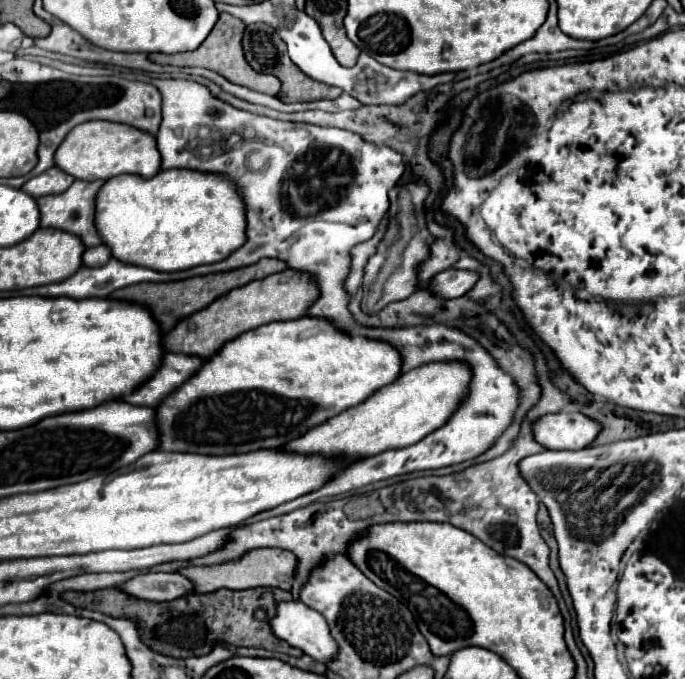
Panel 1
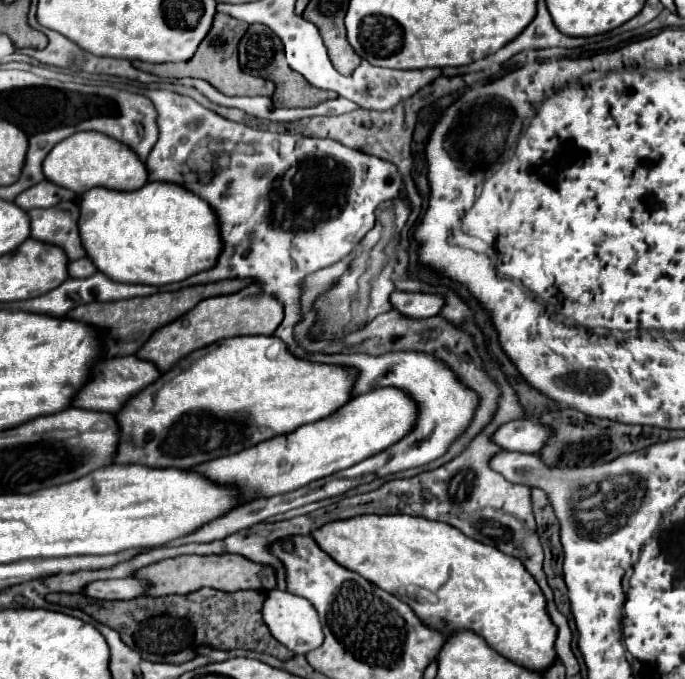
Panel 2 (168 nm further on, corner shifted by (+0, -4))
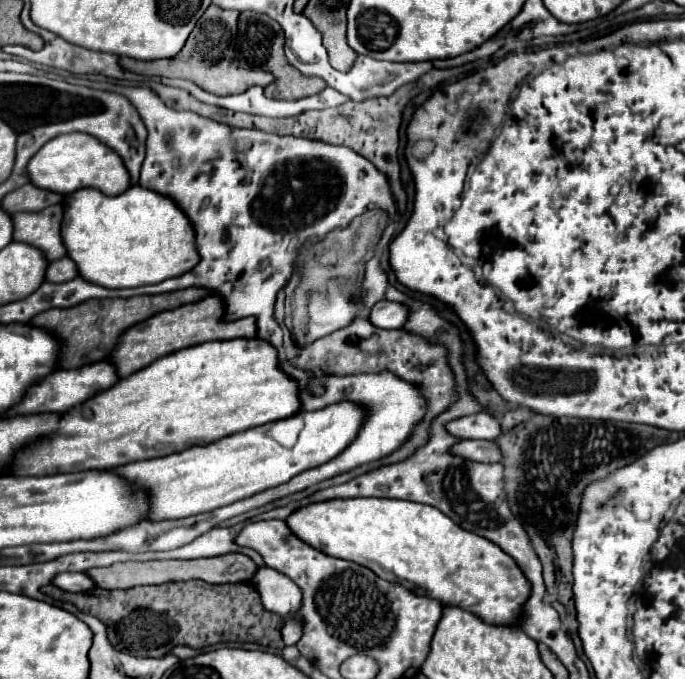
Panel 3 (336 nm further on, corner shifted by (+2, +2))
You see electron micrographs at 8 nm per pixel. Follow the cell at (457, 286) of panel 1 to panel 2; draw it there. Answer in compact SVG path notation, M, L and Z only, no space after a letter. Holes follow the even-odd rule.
M394 291L390 295L392 309L398 309L398 313L404 313L404 317L434 317L442 309L444 301L440 295L428 295L428 293L402 293Z

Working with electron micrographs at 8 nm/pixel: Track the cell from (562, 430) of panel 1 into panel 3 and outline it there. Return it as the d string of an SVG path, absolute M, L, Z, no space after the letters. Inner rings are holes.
M476 413L448 423L448 431L460 439L488 439L496 441L502 433L500 421L490 413Z

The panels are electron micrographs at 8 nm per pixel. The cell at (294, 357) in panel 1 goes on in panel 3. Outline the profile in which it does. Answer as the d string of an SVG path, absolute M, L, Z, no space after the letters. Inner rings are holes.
M252 337L228 339L228 341L208 341L194 347L180 349L172 355L160 357L146 369L136 371L130 377L120 379L108 391L88 399L80 407L66 411L60 427L26 447L16 457L16 475L48 475L48 473L72 473L86 469L114 469L126 463L166 457L180 453L188 447L208 445L216 439L274 423L278 419L288 419L302 411L298 381L286 375L280 367L278 353L272 343Z

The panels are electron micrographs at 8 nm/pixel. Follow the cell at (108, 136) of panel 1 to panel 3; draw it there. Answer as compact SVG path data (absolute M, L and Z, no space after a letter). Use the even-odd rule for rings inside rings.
M66 133L48 141L28 163L30 181L48 191L70 195L72 191L94 187L106 195L124 193L130 187L130 173L120 155L88 133Z

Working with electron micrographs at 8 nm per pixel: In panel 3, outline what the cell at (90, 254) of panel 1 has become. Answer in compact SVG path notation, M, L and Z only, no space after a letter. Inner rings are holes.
M70 257L58 259L56 263L50 263L46 269L46 281L50 283L64 283L68 279L74 279L78 275L78 267Z

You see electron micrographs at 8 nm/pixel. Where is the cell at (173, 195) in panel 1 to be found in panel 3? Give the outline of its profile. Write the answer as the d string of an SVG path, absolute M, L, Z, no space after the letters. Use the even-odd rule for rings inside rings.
M132 185L128 191L116 197L108 197L98 189L74 191L66 197L62 231L68 257L72 257L72 261L80 267L80 275L84 275L84 279L92 279L92 283L100 283L102 287L122 289L160 283L168 277L180 277L180 273L190 271L200 261L200 255L196 253L196 231L188 215L172 197L140 185Z

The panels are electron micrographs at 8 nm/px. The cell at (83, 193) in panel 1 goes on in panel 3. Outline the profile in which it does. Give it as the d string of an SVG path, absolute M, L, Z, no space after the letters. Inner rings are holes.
M52 205L42 211L22 211L14 213L14 241L34 245L44 251L48 261L66 257L66 247L62 243L62 205Z

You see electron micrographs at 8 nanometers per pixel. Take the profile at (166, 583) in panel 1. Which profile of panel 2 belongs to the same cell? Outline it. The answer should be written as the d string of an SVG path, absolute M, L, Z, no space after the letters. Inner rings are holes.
M126 577L114 581L92 581L82 593L92 599L134 599L144 595L144 587L142 581Z

